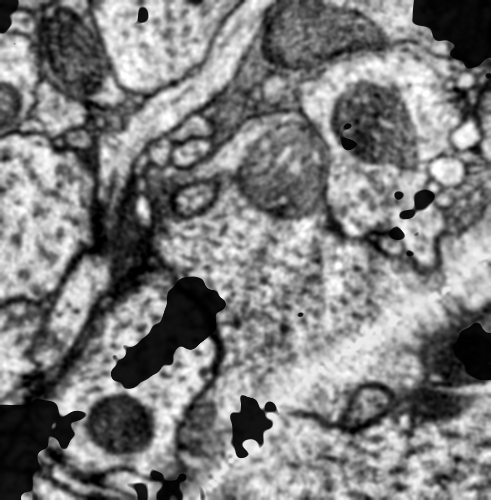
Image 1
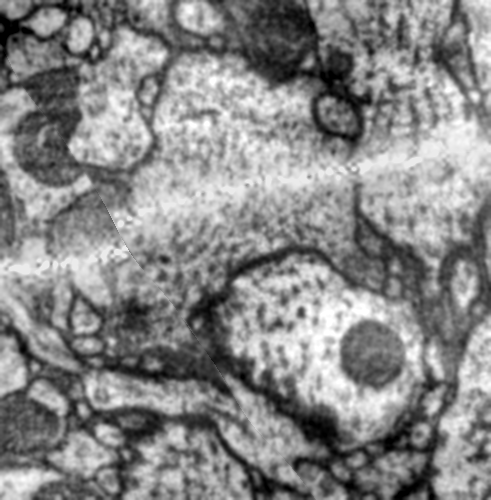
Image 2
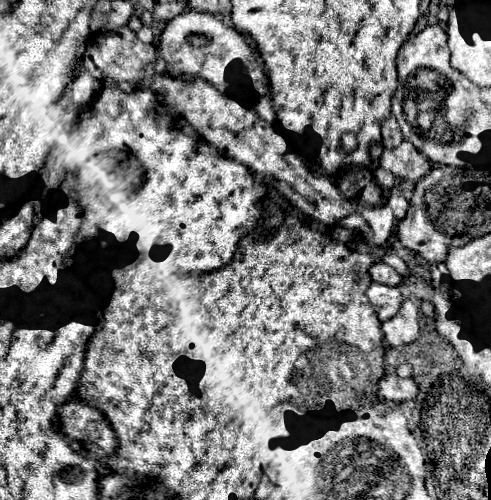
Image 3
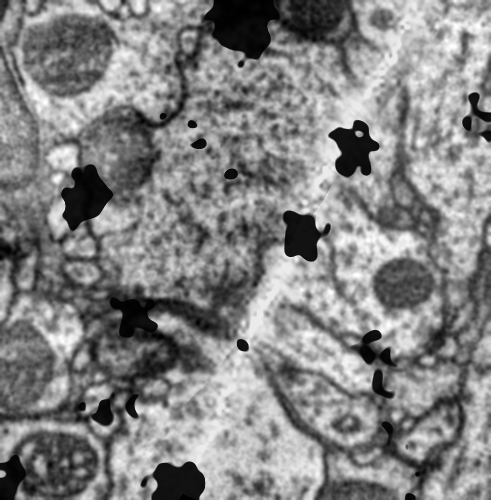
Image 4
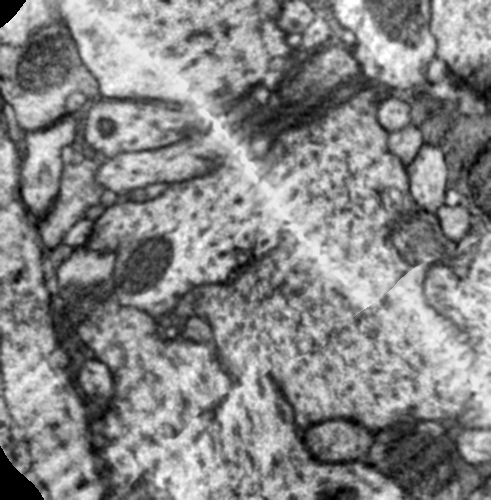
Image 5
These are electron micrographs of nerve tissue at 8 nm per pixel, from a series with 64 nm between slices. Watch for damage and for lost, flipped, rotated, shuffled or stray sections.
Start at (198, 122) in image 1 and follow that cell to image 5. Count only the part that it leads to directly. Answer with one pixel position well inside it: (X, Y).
(427, 175)

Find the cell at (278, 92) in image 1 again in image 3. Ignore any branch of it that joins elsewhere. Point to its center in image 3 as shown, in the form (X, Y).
(393, 387)

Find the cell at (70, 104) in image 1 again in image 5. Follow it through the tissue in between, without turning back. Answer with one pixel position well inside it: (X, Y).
(316, 32)

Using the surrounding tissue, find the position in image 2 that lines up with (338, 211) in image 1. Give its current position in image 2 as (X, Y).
(127, 154)

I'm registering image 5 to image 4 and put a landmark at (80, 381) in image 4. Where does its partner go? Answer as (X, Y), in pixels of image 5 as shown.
(341, 30)

